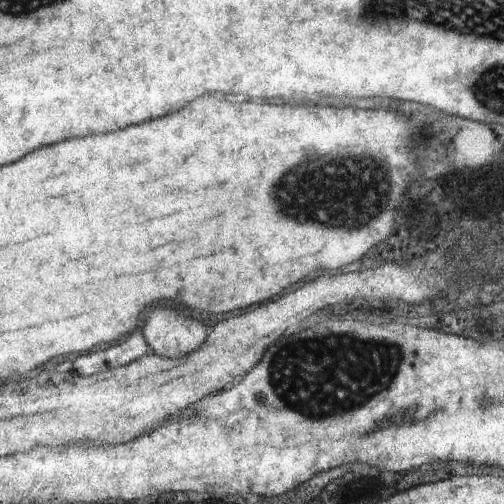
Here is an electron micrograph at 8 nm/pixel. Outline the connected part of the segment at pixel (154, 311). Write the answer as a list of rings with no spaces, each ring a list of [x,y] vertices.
[[[153,306],[144,316],[142,328],[151,351],[167,359],[182,359],[202,346],[205,328],[179,307]]]

